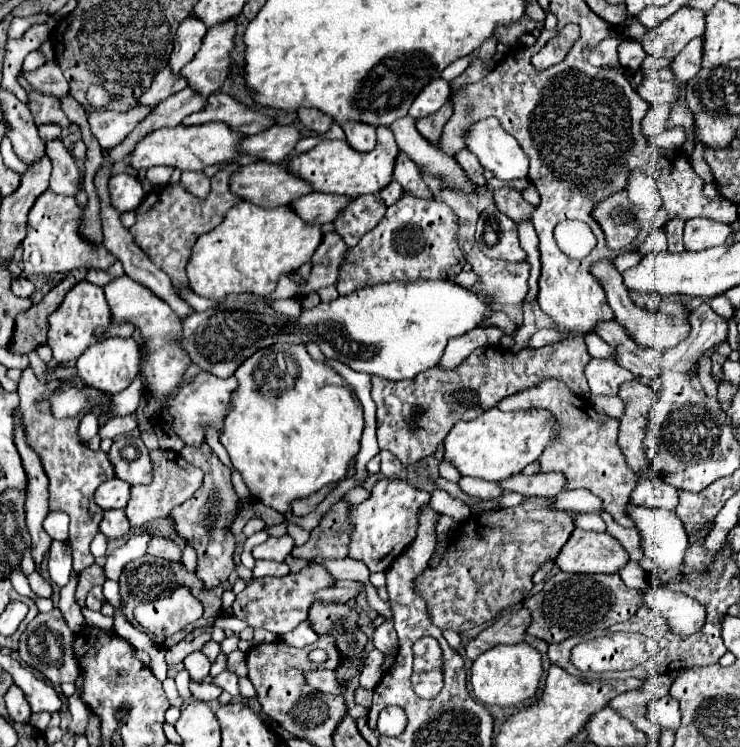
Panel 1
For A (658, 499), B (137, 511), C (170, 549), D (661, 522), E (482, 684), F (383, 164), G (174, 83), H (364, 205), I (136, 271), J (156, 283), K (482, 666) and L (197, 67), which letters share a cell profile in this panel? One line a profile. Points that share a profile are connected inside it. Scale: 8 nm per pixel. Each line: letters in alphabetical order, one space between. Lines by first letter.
A
B
C
D
E K
F
G
H
I J
L

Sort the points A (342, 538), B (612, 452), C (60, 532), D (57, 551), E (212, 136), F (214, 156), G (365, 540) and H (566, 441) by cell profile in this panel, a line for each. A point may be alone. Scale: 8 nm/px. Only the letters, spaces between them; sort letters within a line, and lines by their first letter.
A
B H
C
D
E F
G

